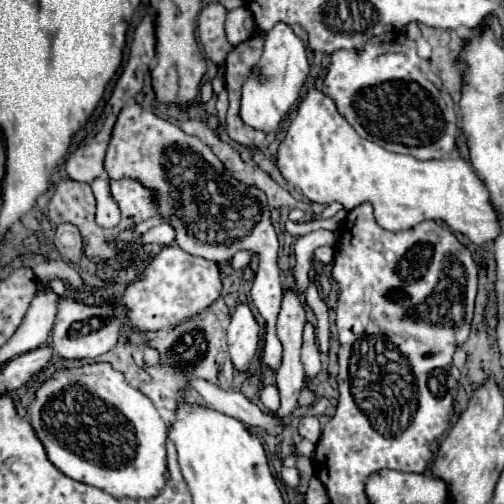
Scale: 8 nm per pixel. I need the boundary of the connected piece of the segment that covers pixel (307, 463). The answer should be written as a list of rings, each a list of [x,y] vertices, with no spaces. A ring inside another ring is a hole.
[[[300,457],[300,459],[298,459],[298,463],[296,463],[296,467],[298,467],[298,469],[300,469],[300,473],[302,473],[302,485],[298,485],[298,491],[300,491],[300,493],[304,493],[304,491],[306,491],[306,487],[308,487],[308,479],[314,475],[312,459],[308,459],[308,457]]]

